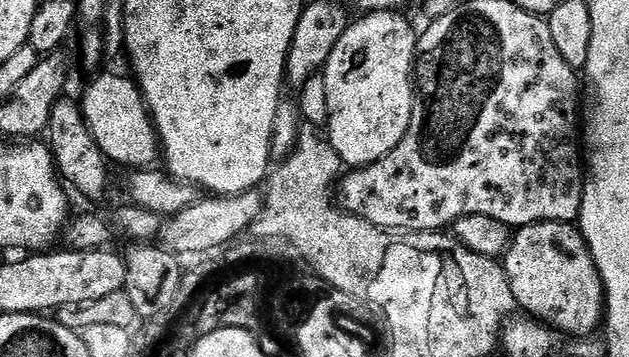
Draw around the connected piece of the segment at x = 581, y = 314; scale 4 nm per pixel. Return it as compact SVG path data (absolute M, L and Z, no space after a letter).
M536 221L522 225L512 234L509 248L503 254L505 273L518 306L526 309L530 318L536 319L554 329L558 334L569 337L589 337L602 328L607 316L605 281L597 269L593 252L580 228L572 221Z

